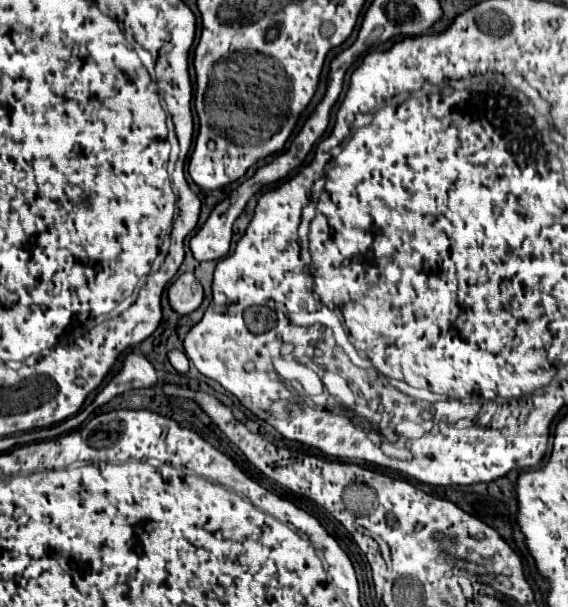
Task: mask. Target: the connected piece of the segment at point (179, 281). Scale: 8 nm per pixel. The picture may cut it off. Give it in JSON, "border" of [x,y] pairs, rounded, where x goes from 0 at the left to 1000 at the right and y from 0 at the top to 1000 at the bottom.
{"border":[[[326,450],[319,456],[308,460],[308,466],[298,473],[294,479],[294,493],[298,502],[308,516],[315,519],[333,519],[336,512],[343,512],[354,496],[357,496],[357,473],[354,466],[343,460],[343,453]]]}

